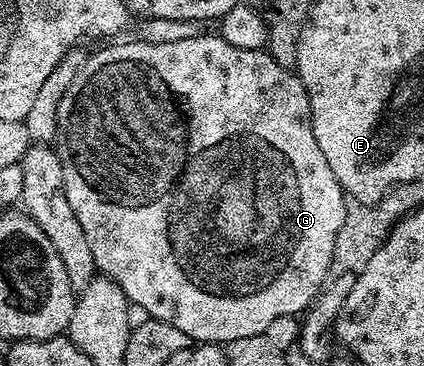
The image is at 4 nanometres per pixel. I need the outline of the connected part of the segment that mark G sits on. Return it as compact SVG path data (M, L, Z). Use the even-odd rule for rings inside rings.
M203 34L203 35L200 35L200 36L198 36L198 37L194 37L194 38L185 38L185 39L183 39L183 40L182 40L182 41L178 41L178 42L165 42L165 43L159 43L159 44L158 44L158 45L154 45L154 44L147 44L147 42L145 42L145 41L144 41L144 40L141 40L141 39L137 39L137 40L136 40L136 41L135 41L135 43L136 43L136 44L116 44L116 43L120 43L120 42L112 42L112 43L109 43L109 44L112 44L112 45L110 45L110 46L109 46L109 48L100 48L100 49L98 49L98 50L97 50L97 52L96 52L96 53L94 53L94 54L93 54L93 56L92 56L92 53L91 53L91 55L89 55L89 56L88 56L88 57L87 57L87 59L85 59L85 61L84 61L84 65L83 65L83 66L82 66L82 70L78 70L78 74L77 74L77 75L76 75L76 77L75 77L75 78L74 78L74 82L70 82L70 90L66 90L66 94L62 94L62 102L58 102L58 126L57 126L57 127L56 127L56 134L57 134L57 137L58 137L58 143L57 143L57 144L56 144L56 145L55 145L55 150L56 150L56 153L57 153L57 154L59 154L59 155L60 155L60 161L61 161L61 162L62 162L62 182L63 182L63 183L64 183L64 189L65 189L65 190L66 190L66 198L70 198L70 210L74 210L74 214L75 214L75 215L76 215L76 217L77 217L77 218L78 218L78 223L79 223L79 224L80 224L80 225L82 225L82 234L86 234L86 242L90 242L90 254L94 254L94 262L95 262L95 263L96 263L96 266L97 266L97 269L99 269L99 271L100 271L100 272L101 272L101 273L103 273L103 275L105 275L105 276L108 276L108 277L109 277L109 278L110 278L110 279L111 279L111 280L113 280L113 282L114 282L114 283L115 283L115 284L116 284L116 285L117 285L117 286L119 286L119 288L120 288L120 289L121 289L121 290L122 290L122 292L123 292L123 293L124 293L124 294L126 294L126 298L127 298L127 299L128 299L128 303L129 303L129 305L132 305L132 306L135 306L135 307L136 307L136 304L137 304L137 306L138 306L138 307L140 307L140 308L141 308L141 310L142 310L142 311L144 311L144 313L143 313L143 315L144 315L144 316L145 316L145 317L148 317L148 318L151 318L151 319L154 319L154 320L161 320L161 321L162 321L162 322L170 322L170 326L178 326L178 330L182 330L182 334L186 334L186 335L187 335L187 336L189 336L189 337L190 337L190 338L191 338L191 339L192 339L192 341L194 341L194 342L195 342L195 343L198 343L198 344L219 344L219 345L221 345L221 346L227 346L227 345L229 345L229 344L232 344L232 343L234 343L234 342L235 342L235 340L236 340L236 339L240 339L240 338L249 338L249 337L250 337L250 335L262 335L262 334L264 334L264 331L265 331L265 330L266 330L266 326L270 326L270 322L274 322L274 321L276 321L276 320L277 320L277 319L278 319L278 318L286 318L286 317L287 317L287 316L294 316L294 317L299 317L299 316L300 316L300 315L301 315L301 313L303 313L303 312L304 312L304 311L305 311L305 309L307 309L307 308L308 308L308 307L309 307L309 305L311 305L311 303L312 303L312 301L313 301L313 300L315 300L315 299L316 299L316 297L317 297L317 296L319 296L319 295L320 295L320 293L321 293L321 291L322 291L322 289L323 289L323 288L324 288L324 287L325 287L325 284L326 284L326 281L327 281L327 280L328 280L328 279L329 279L329 276L330 276L330 273L331 273L331 272L332 272L332 271L333 271L333 266L332 266L332 255L333 255L333 254L334 254L334 238L338 238L338 230L342 230L342 222L343 222L343 221L344 221L344 214L345 214L345 211L346 211L346 197L345 197L345 194L344 194L344 191L343 191L343 190L342 190L342 189L340 189L340 184L339 184L339 182L337 182L337 181L336 181L336 179L335 179L335 178L334 178L334 170L330 170L330 166L329 166L329 164L328 164L328 163L327 163L327 162L326 162L326 157L324 157L324 156L323 156L323 154L322 154L322 150L318 150L318 138L314 138L314 130L313 130L313 129L312 129L312 115L311 115L311 114L310 114L310 102L309 102L309 101L308 101L308 95L307 95L307 94L306 94L306 86L305 86L305 85L304 85L304 83L302 83L302 81L301 81L301 80L300 80L300 78L299 78L299 76L297 76L297 75L296 75L296 73L295 73L295 71L293 71L293 69L291 69L291 68L287 68L287 67L286 67L286 66L278 66L278 62L274 62L274 58L273 58L273 57L272 57L272 55L270 55L270 54L269 54L269 52L268 52L268 51L266 51L266 50L265 50L265 49L264 49L264 48L259 48L259 49L258 49L258 50L242 50L242 49L241 49L241 48L239 48L239 47L238 47L238 46L230 46L230 42L226 42L226 41L225 41L225 40L224 40L224 39L222 39L222 37L221 37L221 36L220 36L220 35L218 35L218 34L212 34L212 36L209 36L209 34Z

